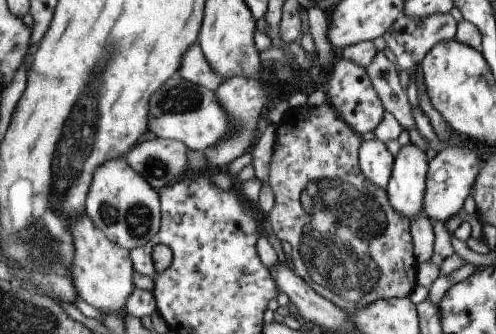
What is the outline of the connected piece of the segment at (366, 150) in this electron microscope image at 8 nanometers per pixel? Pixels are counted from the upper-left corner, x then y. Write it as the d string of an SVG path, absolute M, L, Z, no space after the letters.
M380 140L362 141L357 151L357 162L368 181L385 189L391 176L393 157Z

